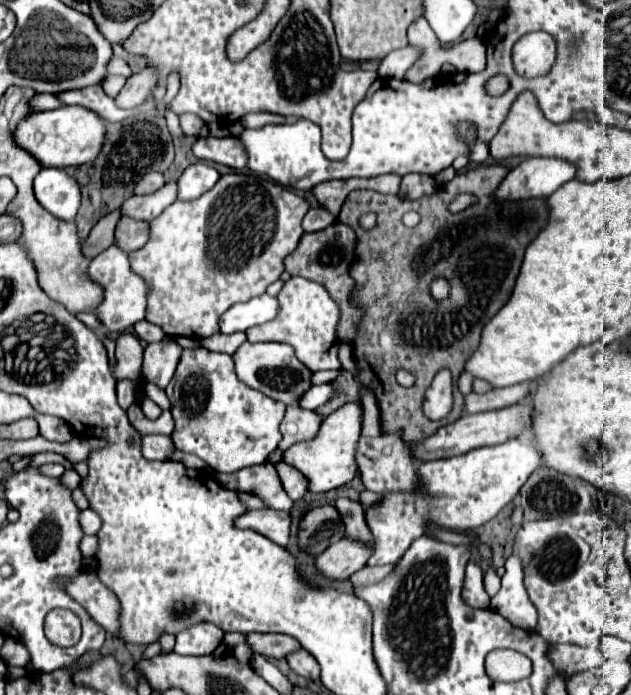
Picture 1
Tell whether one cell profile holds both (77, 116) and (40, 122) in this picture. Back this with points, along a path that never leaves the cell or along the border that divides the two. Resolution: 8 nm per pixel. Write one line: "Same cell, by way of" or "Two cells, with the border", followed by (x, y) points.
Same cell, by way of (47, 119)

